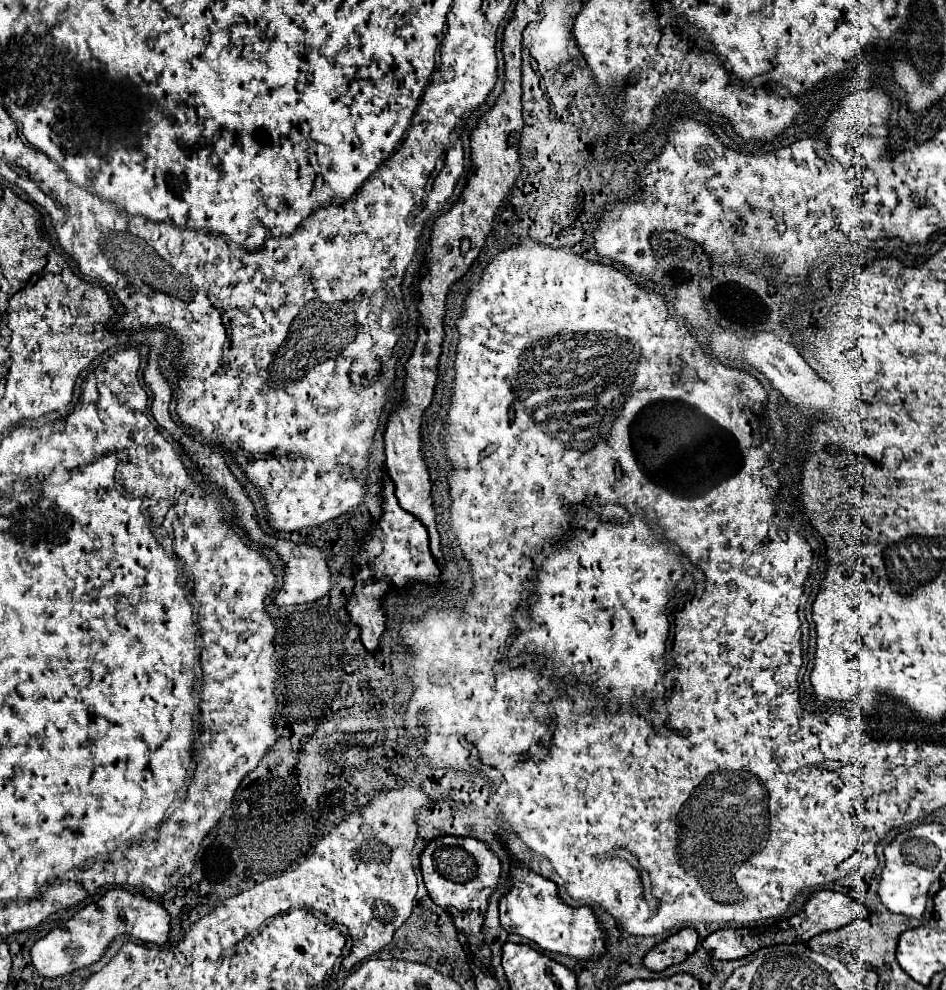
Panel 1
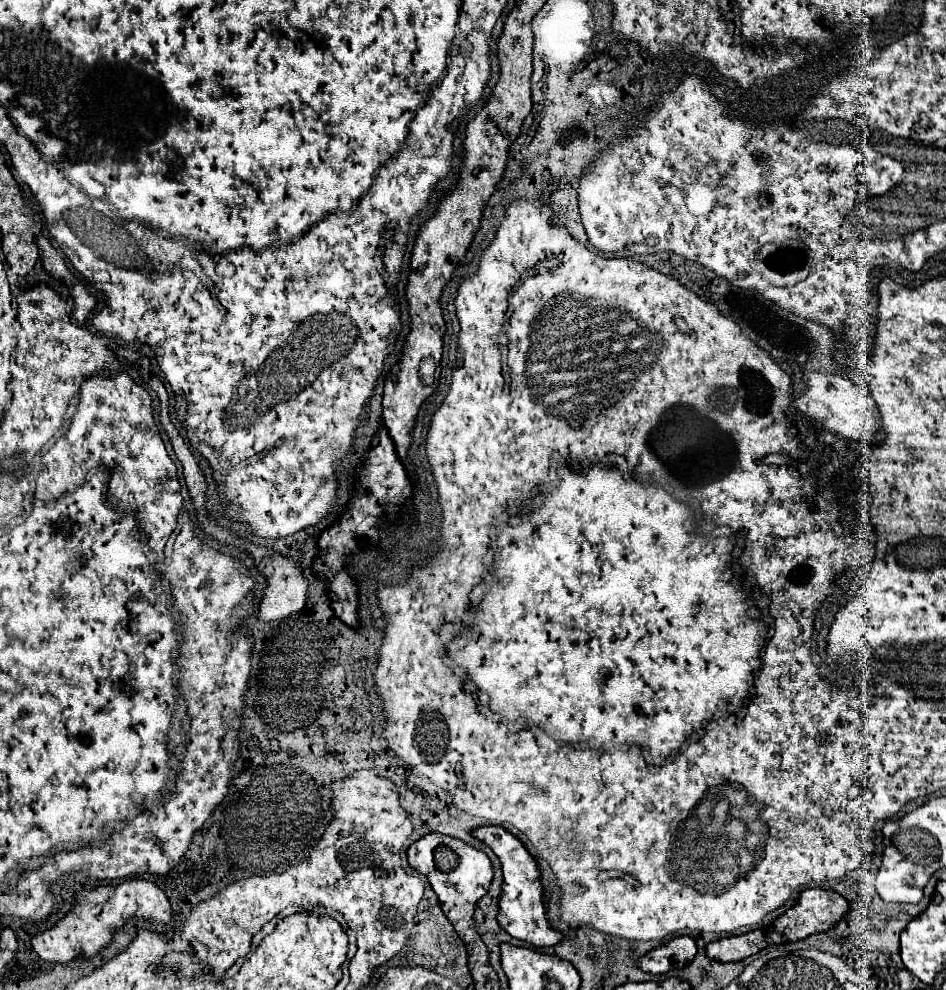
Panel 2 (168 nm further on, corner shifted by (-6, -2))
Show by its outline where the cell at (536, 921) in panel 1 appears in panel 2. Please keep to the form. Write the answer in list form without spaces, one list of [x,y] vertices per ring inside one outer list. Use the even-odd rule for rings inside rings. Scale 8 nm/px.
[[[497,825],[479,827],[473,831],[473,837],[483,841],[493,849],[493,853],[501,859],[503,865],[503,893],[499,897],[499,925],[515,939],[523,939],[527,943],[533,943],[537,947],[551,947],[557,945],[565,935],[549,925],[547,909],[543,903],[543,885],[541,885],[541,871],[535,863],[535,859],[529,855],[529,851],[523,847],[523,843],[513,837],[509,831]]]

